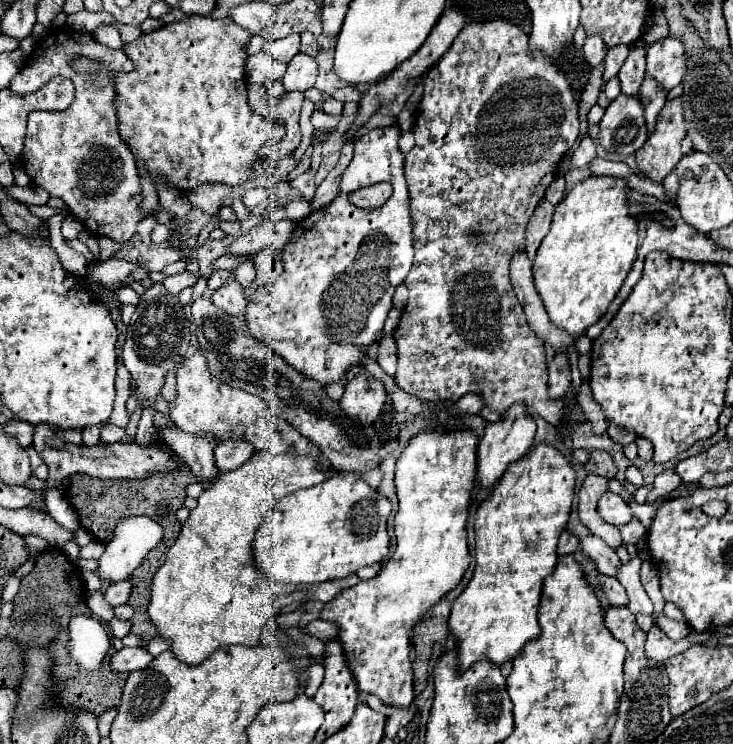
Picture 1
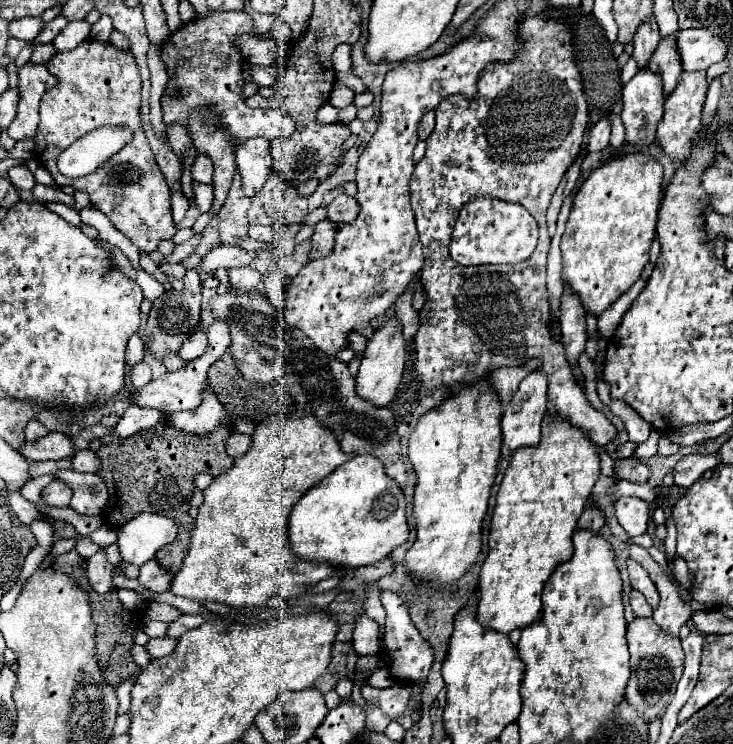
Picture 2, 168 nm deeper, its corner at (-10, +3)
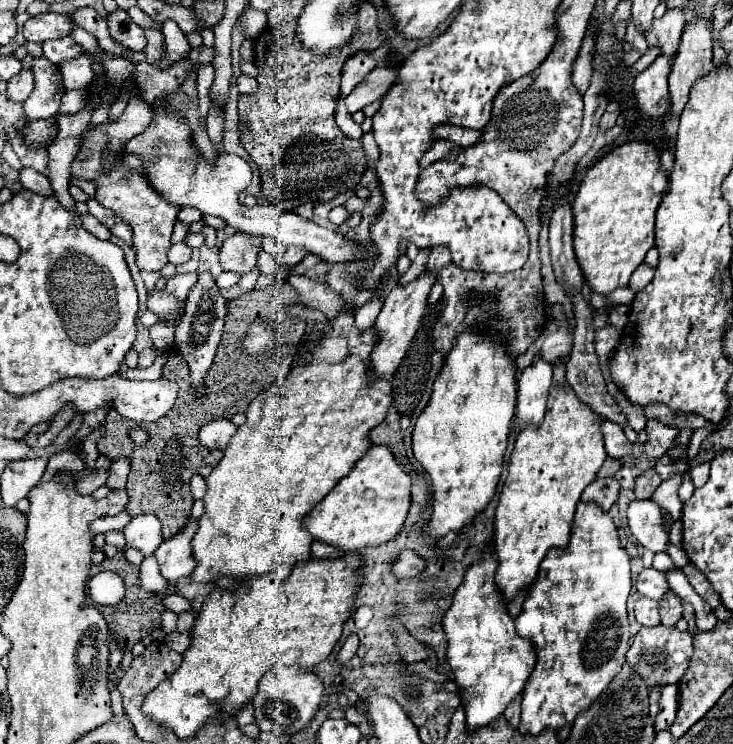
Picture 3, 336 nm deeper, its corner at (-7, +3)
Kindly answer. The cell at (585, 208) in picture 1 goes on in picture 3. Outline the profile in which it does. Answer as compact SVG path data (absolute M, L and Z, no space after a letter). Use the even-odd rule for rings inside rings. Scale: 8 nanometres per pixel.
M643 140L613 148L587 170L573 200L573 248L595 294L607 296L615 288L629 284L633 270L653 246L655 210L665 190L667 170L659 162L657 148Z

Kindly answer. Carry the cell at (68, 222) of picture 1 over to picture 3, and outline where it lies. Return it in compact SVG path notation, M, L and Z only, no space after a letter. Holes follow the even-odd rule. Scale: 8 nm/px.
M21 168L19 170L19 182L23 184L23 188L27 188L39 196L53 196L53 188L51 188L47 176L33 170L33 168Z

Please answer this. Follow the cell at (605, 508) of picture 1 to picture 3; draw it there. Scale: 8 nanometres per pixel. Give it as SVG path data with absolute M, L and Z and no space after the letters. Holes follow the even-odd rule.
M633 500L627 508L627 524L637 542L651 552L665 552L667 532L663 526L663 512L651 500Z

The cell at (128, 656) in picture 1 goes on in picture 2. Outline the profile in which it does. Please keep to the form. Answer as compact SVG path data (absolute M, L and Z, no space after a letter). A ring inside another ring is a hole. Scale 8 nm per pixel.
M152 638L148 644L146 644L146 650L148 654L156 660L156 658L164 658L164 656L170 656L176 648L178 640L176 638Z

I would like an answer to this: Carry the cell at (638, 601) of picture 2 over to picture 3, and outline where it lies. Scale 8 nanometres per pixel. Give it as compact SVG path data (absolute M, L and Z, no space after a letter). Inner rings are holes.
M639 598L635 602L635 618L641 626L657 626L659 624L659 602L649 598Z

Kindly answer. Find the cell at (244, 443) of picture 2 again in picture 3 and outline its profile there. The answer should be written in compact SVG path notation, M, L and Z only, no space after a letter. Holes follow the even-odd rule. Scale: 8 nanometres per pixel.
M213 420L199 430L199 440L207 448L225 450L229 446L235 430L237 430L237 426L233 426L231 420Z

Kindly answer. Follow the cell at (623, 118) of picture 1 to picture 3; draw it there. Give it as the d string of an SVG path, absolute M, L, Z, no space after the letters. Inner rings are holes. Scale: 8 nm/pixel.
M659 56L647 70L643 70L633 82L633 98L639 112L645 118L661 118L669 108L667 76L671 62L667 56Z

